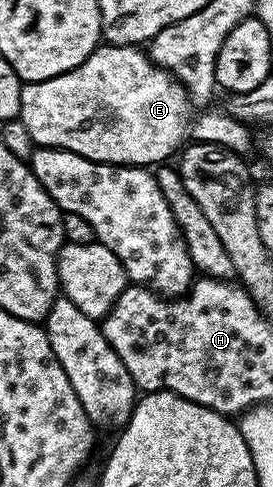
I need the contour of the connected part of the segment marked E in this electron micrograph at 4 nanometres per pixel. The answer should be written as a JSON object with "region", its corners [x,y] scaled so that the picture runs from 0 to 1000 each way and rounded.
{"region":[[[370,90],[355,94],[352,105],[286,140],[271,140],[256,148],[227,148],[212,156],[198,156],[183,164],[139,164],[136,168],[95,168],[81,181],[81,222],[73,224],[70,246],[81,255],[95,255],[95,271],[110,271],[110,287],[136,302],[176,302],[183,306],[227,306],[242,312],[282,314],[286,320],[311,322],[315,329],[396,335],[410,341],[469,341],[469,343],[531,343],[557,345],[575,337],[601,337],[619,331],[615,322],[641,318],[648,310],[678,298],[681,285],[674,275],[692,275],[703,292],[780,292],[832,308],[853,308],[861,316],[908,320],[927,314],[930,283],[908,277],[912,261],[897,253],[875,251],[853,242],[846,232],[806,226],[751,224],[703,251],[703,226],[711,228],[711,211],[689,197],[670,172],[645,160],[630,158],[612,144],[560,129],[553,117],[538,109],[524,111],[513,94],[399,94]]]}

